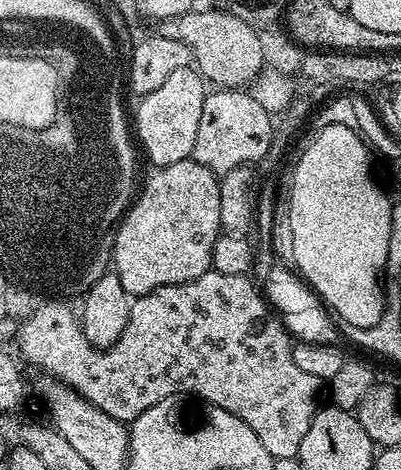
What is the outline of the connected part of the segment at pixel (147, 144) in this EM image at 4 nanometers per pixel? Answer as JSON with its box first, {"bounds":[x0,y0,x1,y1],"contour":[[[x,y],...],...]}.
{"bounds":[132,66,208,168],"contour":[[[193,66],[176,69],[152,93],[137,100],[138,108],[132,111],[132,127],[136,132],[140,151],[154,162],[155,168],[176,165],[194,154],[196,128],[200,125],[200,112],[208,94],[208,83],[201,71]]]}

